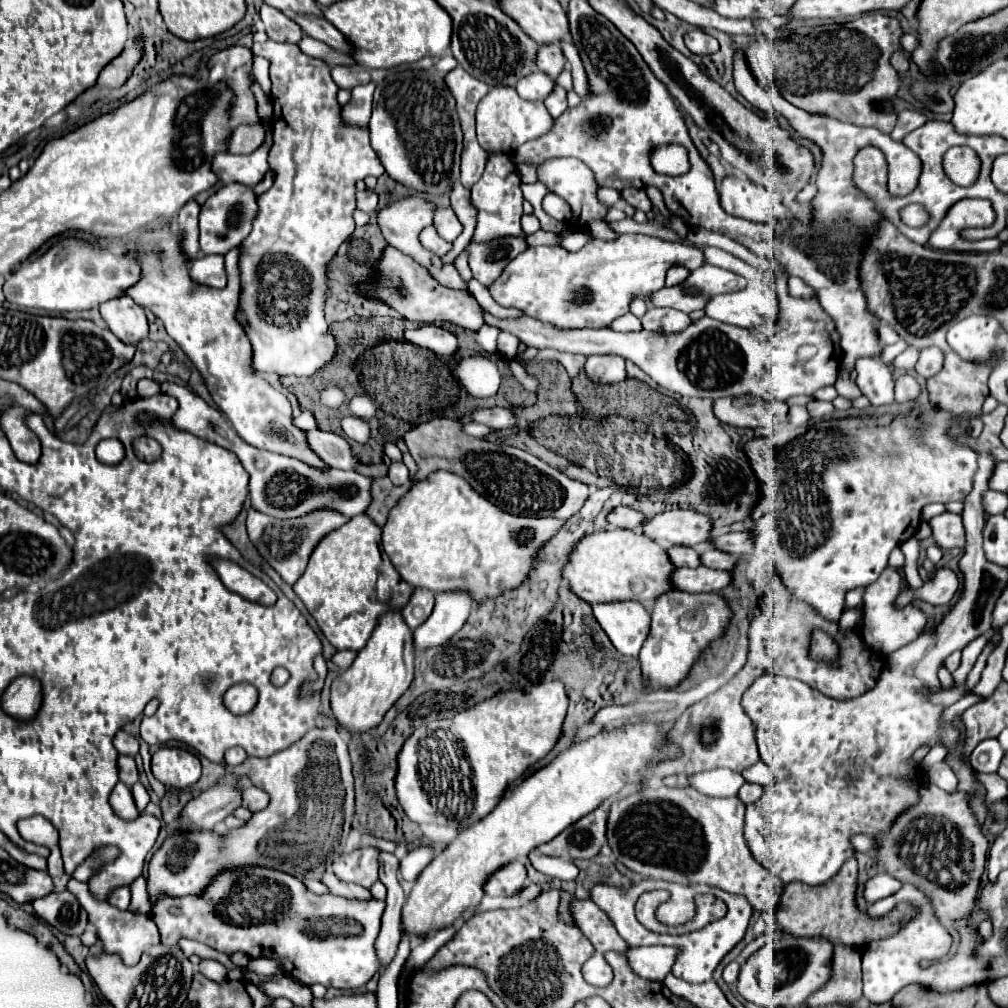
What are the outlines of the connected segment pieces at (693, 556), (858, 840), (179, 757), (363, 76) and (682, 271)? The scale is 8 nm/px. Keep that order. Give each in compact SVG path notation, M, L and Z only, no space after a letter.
M674 546L668 550L674 566L688 566L688 568L698 568L702 562L700 562L700 554L694 550L694 548L688 548L688 546Z
M860 834L860 836L854 836L852 838L852 844L858 852L874 852L876 850L876 838L874 836L868 836L868 834Z
M160 748L152 756L152 774L164 786L188 788L200 778L200 760L180 748Z
M334 66L332 68L332 78L340 88L352 90L358 84L370 82L370 72L368 70L354 70L350 66Z
M672 266L668 270L668 276L666 276L666 286L676 286L680 282L684 282L684 278L688 276L690 272L684 268L684 266Z

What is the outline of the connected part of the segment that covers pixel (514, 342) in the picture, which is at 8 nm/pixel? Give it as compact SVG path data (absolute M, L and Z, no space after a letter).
M501 332L497 339L497 349L507 359L514 359L518 352L519 339L508 333Z

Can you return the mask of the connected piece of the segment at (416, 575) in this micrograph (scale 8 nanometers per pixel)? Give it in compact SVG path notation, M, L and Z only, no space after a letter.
M438 470L426 480L416 482L400 500L400 506L392 510L392 518L388 518L388 526L382 530L382 544L390 562L410 586L428 588L434 594L462 590L468 592L474 602L482 602L484 598L496 598L522 586L534 570L538 550L558 534L564 522L566 520L560 518L526 518L502 512L472 490L464 478Z

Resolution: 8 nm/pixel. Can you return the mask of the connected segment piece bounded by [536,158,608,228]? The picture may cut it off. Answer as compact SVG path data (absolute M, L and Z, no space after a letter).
M550 158L546 162L542 162L538 166L538 180L548 188L548 192L564 198L572 210L572 218L570 218L570 226L582 226L586 228L590 224L590 220L604 220L608 206L602 204L598 200L598 182L594 178L594 172L580 162L578 158Z

